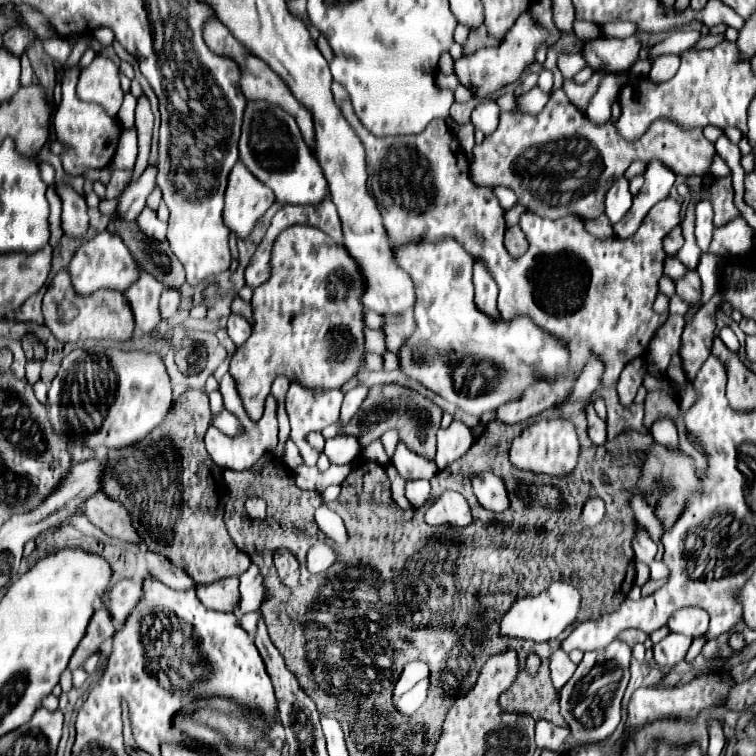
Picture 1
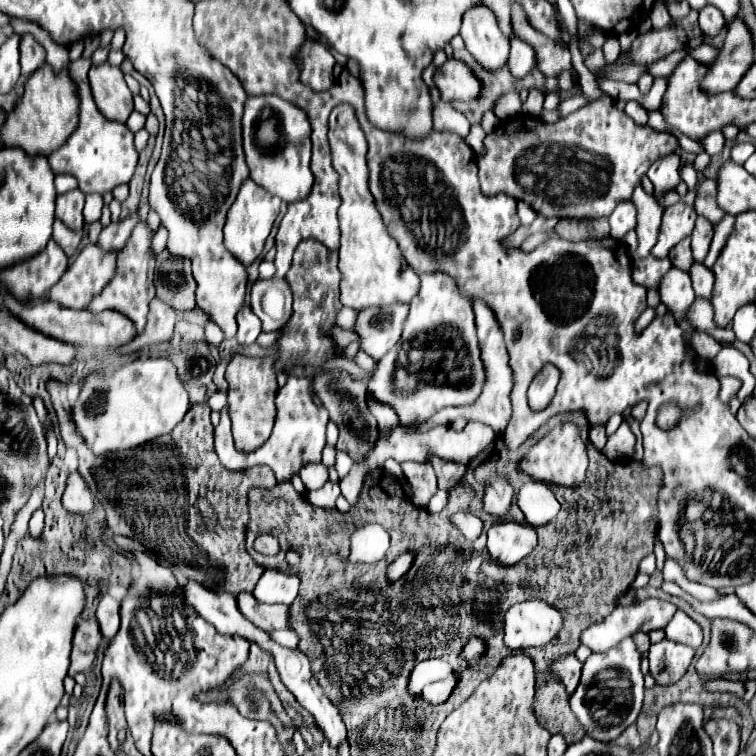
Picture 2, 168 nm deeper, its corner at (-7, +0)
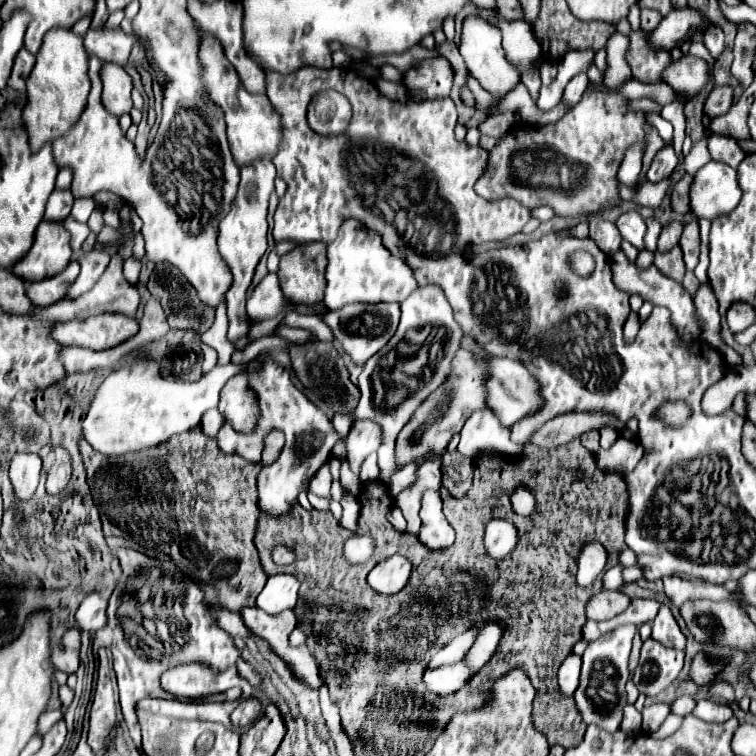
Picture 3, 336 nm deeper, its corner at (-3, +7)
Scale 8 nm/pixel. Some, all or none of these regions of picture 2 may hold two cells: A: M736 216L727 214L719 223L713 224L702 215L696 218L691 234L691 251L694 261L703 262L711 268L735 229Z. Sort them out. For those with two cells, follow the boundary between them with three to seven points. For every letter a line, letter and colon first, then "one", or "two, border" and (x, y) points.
A: two, border (714, 224), (710, 246), (703, 262)

